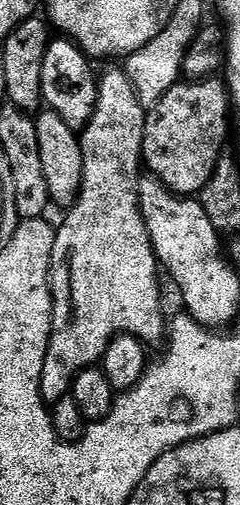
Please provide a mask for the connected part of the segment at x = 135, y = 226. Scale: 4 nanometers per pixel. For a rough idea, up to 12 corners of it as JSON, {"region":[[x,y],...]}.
{"region":[[98,79],[56,227],[41,397],[166,331],[140,212],[146,110]]}

